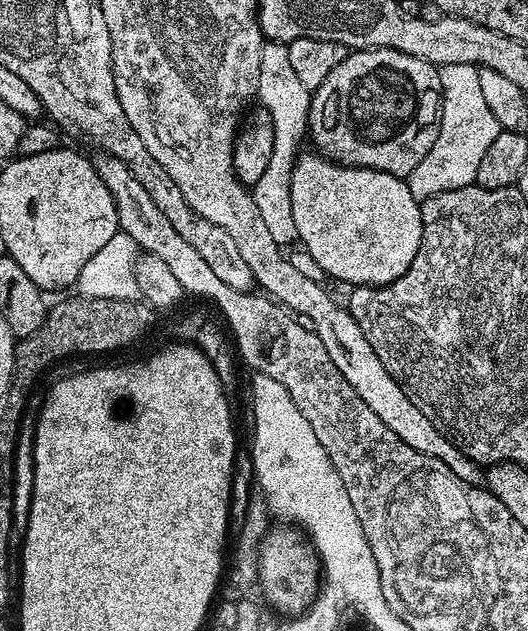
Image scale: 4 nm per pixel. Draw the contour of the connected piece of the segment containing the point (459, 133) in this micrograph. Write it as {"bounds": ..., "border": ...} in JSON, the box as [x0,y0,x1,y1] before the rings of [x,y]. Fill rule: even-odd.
{"bounds":[405,63,501,203],"border":[[[449,63],[438,66],[438,71],[443,88],[443,112],[439,115],[437,143],[429,147],[429,155],[425,155],[425,159],[421,159],[421,163],[417,163],[417,167],[413,167],[413,171],[405,179],[409,191],[413,191],[420,203],[441,191],[453,191],[457,187],[475,184],[481,158],[501,132],[493,111],[489,111],[489,106],[485,103],[476,66]]]}

